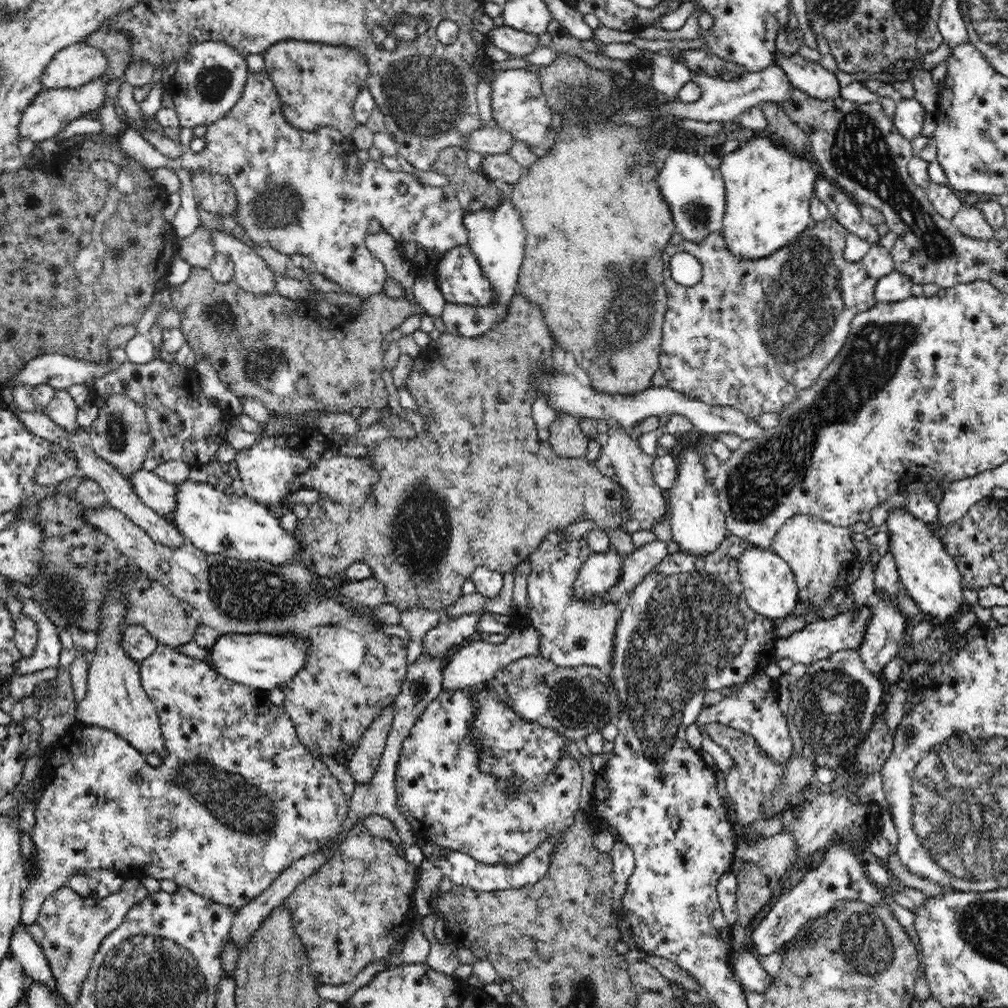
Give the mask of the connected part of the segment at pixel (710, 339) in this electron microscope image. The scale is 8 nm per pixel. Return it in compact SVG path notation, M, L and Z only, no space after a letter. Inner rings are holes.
M828 217L823 221L813 223L804 232L794 237L784 248L775 250L770 256L759 258L759 260L735 260L729 256L728 249L724 246L724 237L721 231L709 234L701 242L680 241L678 244L670 245L663 250L661 259L664 265L663 283L667 294L667 313L665 314L662 327L662 342L659 352L659 369L666 377L668 387L676 392L681 392L690 398L697 398L710 406L732 406L736 410L746 414L750 419L756 419L767 412L777 412L785 410L789 403L796 397L800 390L812 386L817 380L824 367L828 366L837 354L842 350L847 336L851 329L852 319L856 314L870 310L877 302L874 299L874 288L876 282L882 276L890 274L895 270L895 260L886 247L874 244L866 252L866 256L858 262L850 262L844 258L844 249L847 230L834 218ZM677 252L687 252L695 256L702 265L702 278L694 286L682 286L678 284L671 275L669 262Z

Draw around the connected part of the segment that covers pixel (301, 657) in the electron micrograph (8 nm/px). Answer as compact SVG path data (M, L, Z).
M225 634L220 635L214 646L207 652L213 669L243 686L263 689L267 692L281 688L294 680L296 673L307 666L307 646L305 640L295 634L276 636L275 634Z

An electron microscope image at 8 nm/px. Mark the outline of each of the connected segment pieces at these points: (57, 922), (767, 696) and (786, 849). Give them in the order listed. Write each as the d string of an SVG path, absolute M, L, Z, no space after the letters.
M125 879L118 894L110 893L106 898L99 899L97 896L78 896L66 884L42 904L37 919L44 931L40 945L50 965L57 994L70 1007L78 1000L81 983L88 976L102 941L122 924L128 910L137 904L135 892L139 885L139 879Z
M764 671L753 675L748 683L744 683L730 697L723 698L714 705L705 705L702 712L696 717L696 724L700 729L703 741L701 749L708 752L713 758L714 769L724 774L730 772L735 766L735 759L728 754L717 742L714 742L707 731L707 726L712 723L724 725L754 737L760 745L761 752L772 760L773 764L784 764L790 760L792 754L792 739L788 731L786 715L782 716L778 708L777 692L774 692L770 677Z
M780 832L760 840L737 840L735 856L742 861L750 861L762 867L769 879L780 876L795 857L795 844L792 836Z

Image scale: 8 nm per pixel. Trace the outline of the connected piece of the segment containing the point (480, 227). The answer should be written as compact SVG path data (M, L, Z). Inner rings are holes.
M505 195L496 208L480 210L480 212L465 212L463 223L468 233L467 244L476 255L480 270L494 287L492 303L502 305L508 312L509 302L516 295L514 286L518 282L518 274L525 254L526 233L520 221L520 214L514 210L508 195Z

